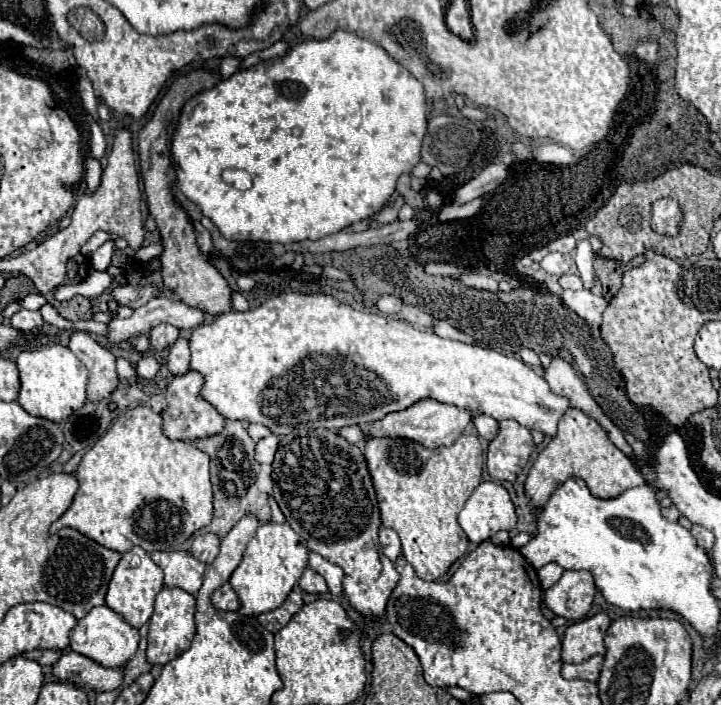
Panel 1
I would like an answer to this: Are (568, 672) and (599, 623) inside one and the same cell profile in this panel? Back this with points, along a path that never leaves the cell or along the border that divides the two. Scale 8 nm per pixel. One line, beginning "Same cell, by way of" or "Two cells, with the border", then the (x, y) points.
Two cells, with the border (563, 662), (582, 663), (583, 661), (586, 661), (587, 659), (589, 659), (589, 657), (592, 657), (593, 655), (604, 655)

